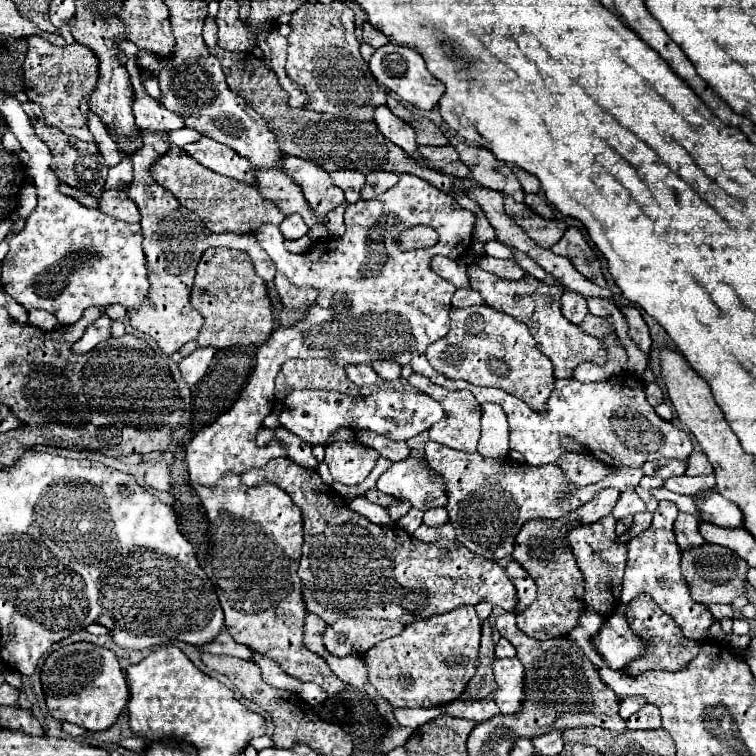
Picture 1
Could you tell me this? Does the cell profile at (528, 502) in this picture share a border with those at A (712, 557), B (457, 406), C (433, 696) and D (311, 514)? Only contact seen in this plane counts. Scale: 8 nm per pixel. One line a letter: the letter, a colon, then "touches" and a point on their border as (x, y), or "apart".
A: apart
B: touches (452, 447)
C: apart
D: touches (475, 553)

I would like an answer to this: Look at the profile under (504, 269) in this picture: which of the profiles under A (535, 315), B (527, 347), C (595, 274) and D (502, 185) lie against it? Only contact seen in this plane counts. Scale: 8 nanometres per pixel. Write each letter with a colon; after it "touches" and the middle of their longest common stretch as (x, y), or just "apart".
A: touches (496, 275)
B: apart
C: apart
D: apart

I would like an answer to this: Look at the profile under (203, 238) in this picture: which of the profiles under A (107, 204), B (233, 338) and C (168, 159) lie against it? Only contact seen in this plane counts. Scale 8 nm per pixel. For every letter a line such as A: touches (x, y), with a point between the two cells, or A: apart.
A: touches (135, 204)
B: touches (195, 273)
C: touches (184, 205)

